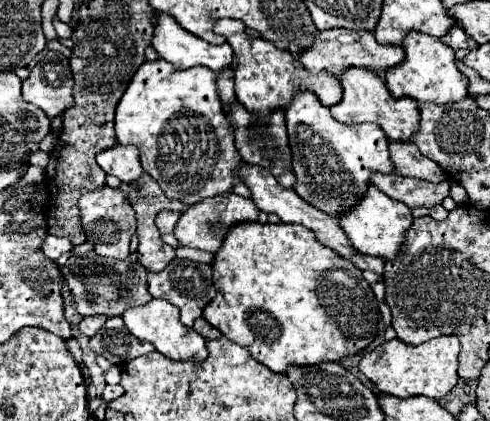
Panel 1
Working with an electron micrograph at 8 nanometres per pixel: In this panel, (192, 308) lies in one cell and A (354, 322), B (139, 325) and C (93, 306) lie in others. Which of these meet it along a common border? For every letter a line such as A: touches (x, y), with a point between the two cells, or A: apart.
A: touches (215, 290)
B: touches (176, 307)
C: touches (147, 286)

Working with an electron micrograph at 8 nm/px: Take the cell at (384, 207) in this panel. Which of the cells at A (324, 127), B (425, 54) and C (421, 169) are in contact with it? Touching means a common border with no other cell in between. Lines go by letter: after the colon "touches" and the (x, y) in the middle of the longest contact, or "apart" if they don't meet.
A: touches (353, 203)
B: apart
C: apart

